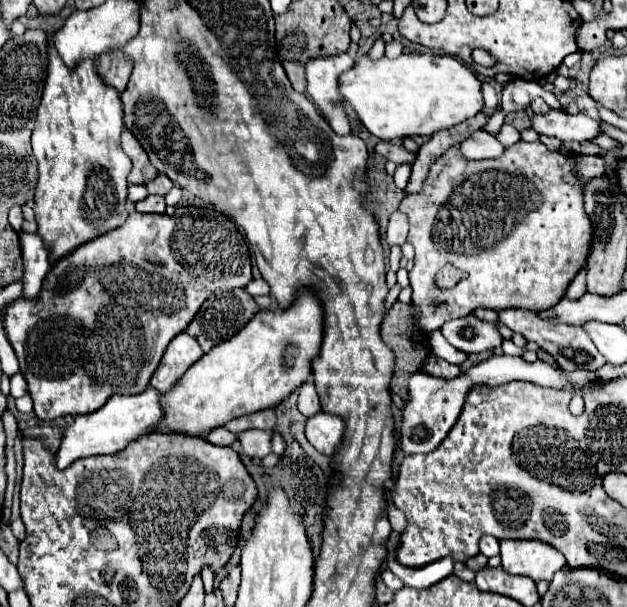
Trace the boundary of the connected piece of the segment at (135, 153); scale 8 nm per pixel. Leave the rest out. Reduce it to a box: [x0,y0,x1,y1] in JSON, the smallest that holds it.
[121,128,157,184]

